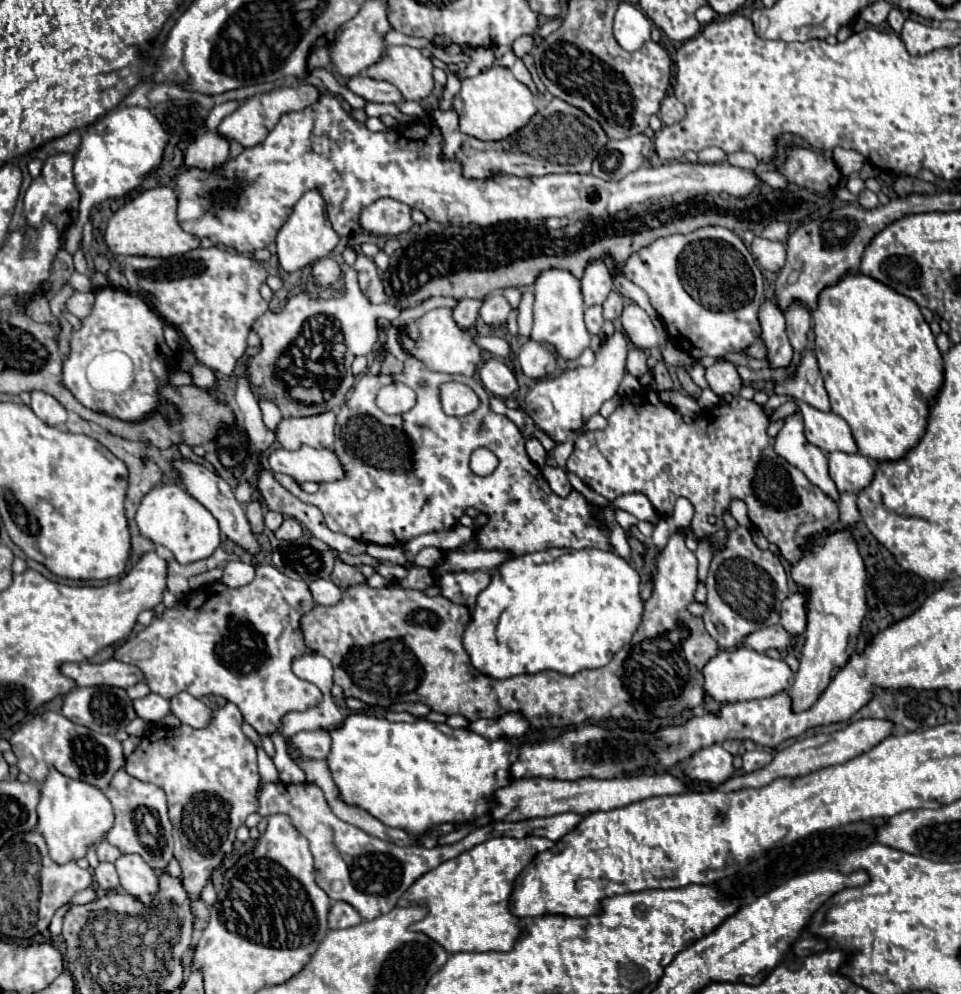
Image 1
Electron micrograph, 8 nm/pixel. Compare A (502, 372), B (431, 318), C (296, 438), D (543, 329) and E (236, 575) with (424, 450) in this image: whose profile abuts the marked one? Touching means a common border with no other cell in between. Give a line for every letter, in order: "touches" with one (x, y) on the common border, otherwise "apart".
A: touches (483, 386)
B: touches (440, 371)
C: touches (334, 429)
D: apart
E: apart

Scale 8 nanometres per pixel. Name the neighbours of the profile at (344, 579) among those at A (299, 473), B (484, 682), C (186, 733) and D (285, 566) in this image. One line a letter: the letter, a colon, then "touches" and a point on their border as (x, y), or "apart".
A: apart
B: touches (353, 584)
C: apart
D: touches (333, 565)

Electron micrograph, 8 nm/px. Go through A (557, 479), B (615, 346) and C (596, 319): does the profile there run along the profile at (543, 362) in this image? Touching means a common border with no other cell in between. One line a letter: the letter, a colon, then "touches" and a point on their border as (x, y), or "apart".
A: apart
B: touches (544, 377)
C: apart

